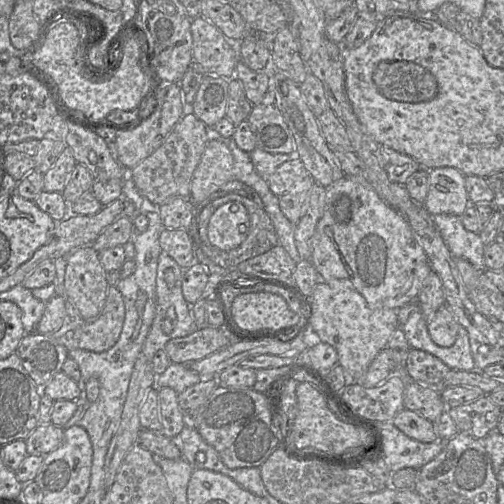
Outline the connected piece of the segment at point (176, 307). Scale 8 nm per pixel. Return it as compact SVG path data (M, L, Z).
M162 252L157 261L157 305L153 325L146 337L141 351L150 362L156 352L164 350L167 342L192 334L198 329L193 318L192 303L185 300L182 293L182 278L186 268L181 267L173 258Z

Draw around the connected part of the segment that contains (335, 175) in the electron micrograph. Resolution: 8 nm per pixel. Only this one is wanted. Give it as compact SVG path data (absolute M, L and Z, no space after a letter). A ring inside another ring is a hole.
M282 74L272 75L267 93L253 106L247 122L254 131L257 148L273 154L295 152L316 184L326 188L344 177L336 153L322 135L318 119L308 106L298 83Z

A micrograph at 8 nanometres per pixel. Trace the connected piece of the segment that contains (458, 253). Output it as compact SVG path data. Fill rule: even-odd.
M439 214L433 219L436 229L455 258L464 258L476 268L485 269L485 244L479 233L466 230L457 215Z

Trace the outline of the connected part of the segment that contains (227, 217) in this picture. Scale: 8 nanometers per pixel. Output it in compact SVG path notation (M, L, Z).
M237 201L206 205L200 217L202 223L200 234L203 242L208 246L210 242L223 250L238 248L246 239L250 218L247 208Z

